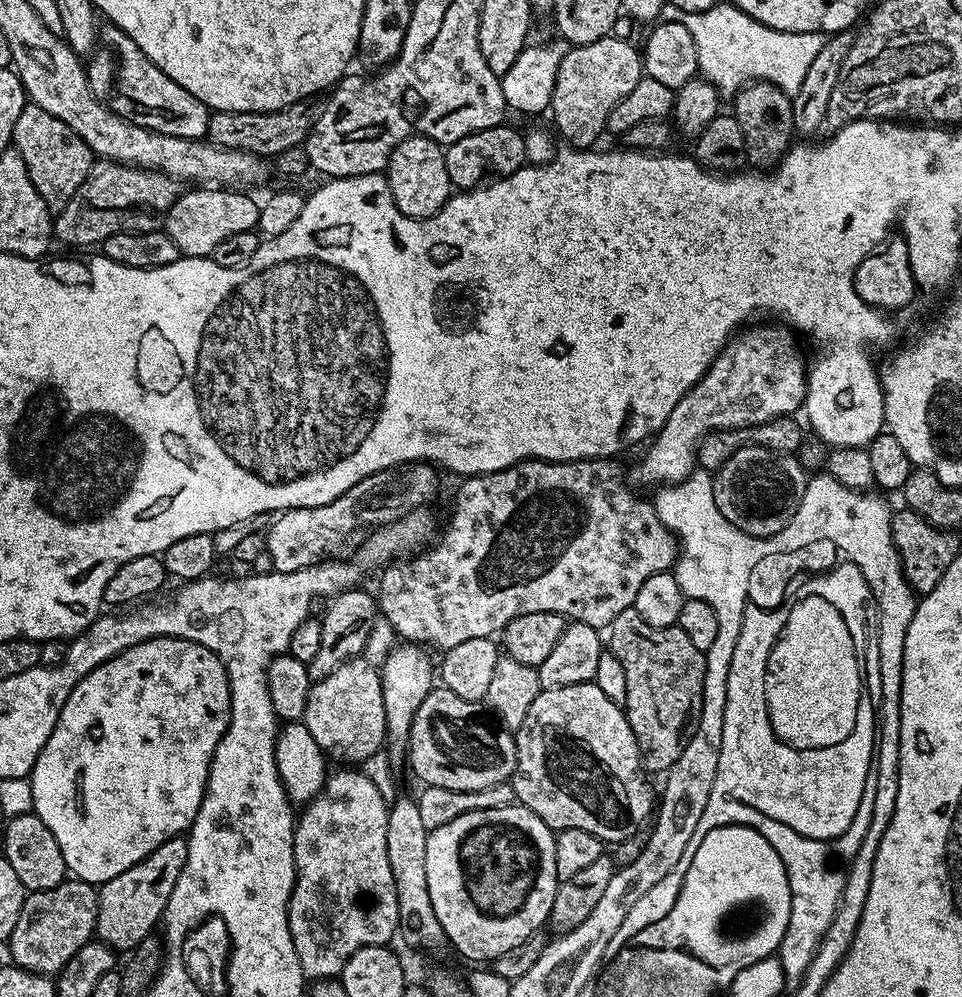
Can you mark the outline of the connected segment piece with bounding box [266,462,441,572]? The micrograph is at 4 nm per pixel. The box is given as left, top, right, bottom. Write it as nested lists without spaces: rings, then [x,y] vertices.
[[[427,462],[402,464],[398,468],[387,468],[381,472],[370,474],[366,478],[362,478],[362,482],[350,486],[350,490],[346,490],[346,494],[334,498],[334,502],[330,502],[329,504],[314,506],[313,508],[289,508],[281,511],[279,515],[273,519],[277,520],[274,521],[273,524],[271,521],[266,528],[266,533],[268,532],[266,551],[270,554],[270,558],[274,558],[276,571],[293,572],[294,570],[309,568],[311,564],[321,563],[329,558],[335,557],[337,553],[339,553],[336,551],[338,551],[359,528],[375,530],[381,526],[390,525],[394,523],[395,520],[401,520],[404,516],[415,512],[417,508],[431,505],[431,500],[435,498],[436,491],[440,488],[439,475],[441,476],[441,473]]]

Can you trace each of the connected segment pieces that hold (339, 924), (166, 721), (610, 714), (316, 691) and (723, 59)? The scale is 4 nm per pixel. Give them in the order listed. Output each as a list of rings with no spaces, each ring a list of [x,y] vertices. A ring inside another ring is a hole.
[[[362,770],[336,772],[324,781],[324,789],[314,800],[303,805],[292,829],[296,881],[288,903],[288,925],[298,962],[309,981],[339,977],[346,962],[366,946],[381,946],[397,935],[398,897],[394,875],[386,852],[389,801],[378,794],[378,786]]]
[[[163,636],[142,642],[95,668],[66,698],[66,706],[62,706],[58,722],[46,742],[46,746],[38,754],[35,766],[30,773],[30,781],[33,788],[32,812],[50,828],[51,834],[58,842],[58,850],[62,850],[62,858],[66,862],[69,873],[75,879],[83,880],[85,884],[99,886],[110,878],[118,878],[130,866],[142,862],[142,858],[149,856],[162,842],[170,838],[187,833],[191,829],[194,818],[202,806],[204,792],[208,789],[208,767],[212,764],[214,750],[226,734],[230,722],[230,710],[232,699],[230,698],[230,686],[224,664],[206,646],[198,642],[183,640],[177,636]]]
[[[595,682],[541,690],[526,714],[526,722],[522,722],[514,735],[516,772],[510,783],[516,791],[517,801],[538,814],[538,818],[554,830],[586,830],[602,841],[611,842],[630,839],[644,823],[647,825],[653,819],[658,800],[652,797],[628,713],[621,705],[610,702]]]
[[[356,657],[334,670],[325,679],[315,681],[307,696],[306,714],[302,721],[314,742],[327,757],[362,762],[383,749],[386,714],[382,698],[380,670],[364,657]]]
[[[717,2],[713,8],[705,12],[683,12],[669,7],[666,16],[674,22],[682,22],[682,26],[690,30],[698,50],[699,75],[710,81],[721,94],[727,94],[727,92],[735,94],[753,80],[765,80],[778,86],[783,92],[795,94],[798,86],[802,86],[802,78],[806,78],[806,70],[810,70],[810,62],[814,62],[826,39],[825,33],[822,32],[779,32],[758,22],[742,9],[735,8],[730,2]]]

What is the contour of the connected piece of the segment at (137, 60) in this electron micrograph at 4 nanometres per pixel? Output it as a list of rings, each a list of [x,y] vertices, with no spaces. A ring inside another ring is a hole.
[[[104,26],[99,29],[96,50],[87,61],[86,71],[93,94],[123,120],[174,138],[202,140],[207,137],[210,109],[194,98],[194,94],[182,90],[174,78],[158,70],[158,66],[138,50],[138,42],[121,28]]]

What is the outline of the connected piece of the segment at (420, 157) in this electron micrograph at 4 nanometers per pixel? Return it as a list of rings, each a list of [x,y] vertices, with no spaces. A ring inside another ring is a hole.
[[[414,135],[403,140],[390,154],[386,175],[397,212],[409,220],[429,220],[434,213],[442,210],[454,192],[446,170],[444,148],[425,136]]]

